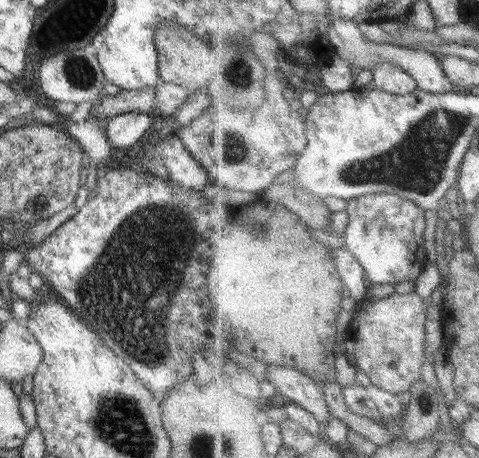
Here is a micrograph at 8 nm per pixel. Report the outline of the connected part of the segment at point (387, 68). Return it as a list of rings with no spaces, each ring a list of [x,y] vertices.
[[[393,62],[382,63],[374,70],[376,81],[374,86],[402,96],[409,95],[420,88],[417,79],[400,65]]]

